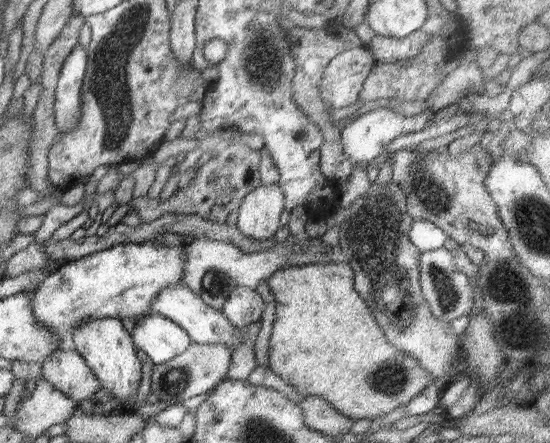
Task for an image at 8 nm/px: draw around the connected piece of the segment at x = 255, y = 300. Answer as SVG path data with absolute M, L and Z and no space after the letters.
M236 286L221 309L232 325L245 329L250 323L261 321L264 299L246 286Z

